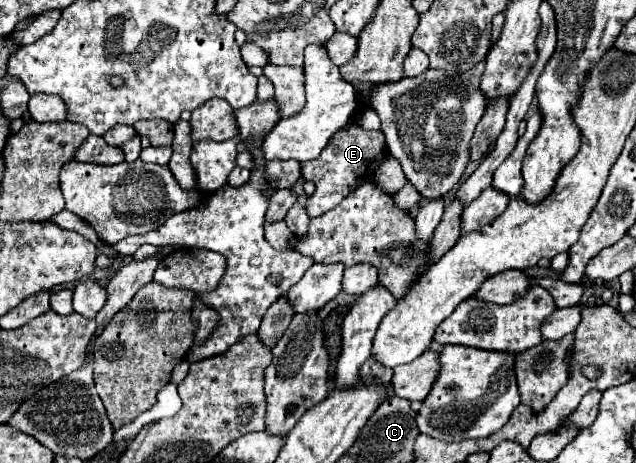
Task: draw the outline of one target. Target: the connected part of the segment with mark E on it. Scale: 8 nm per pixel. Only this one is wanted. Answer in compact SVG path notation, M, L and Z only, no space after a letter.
M349 125L341 131L337 131L333 135L333 139L329 141L329 145L323 149L321 157L317 157L315 161L305 161L301 163L301 173L307 181L315 183L315 193L307 199L305 207L309 217L317 217L327 213L329 209L333 209L335 205L341 203L341 199L345 199L351 189L367 183L371 179L371 175L375 173L377 165L385 159L385 139L381 131L365 131L357 125Z

